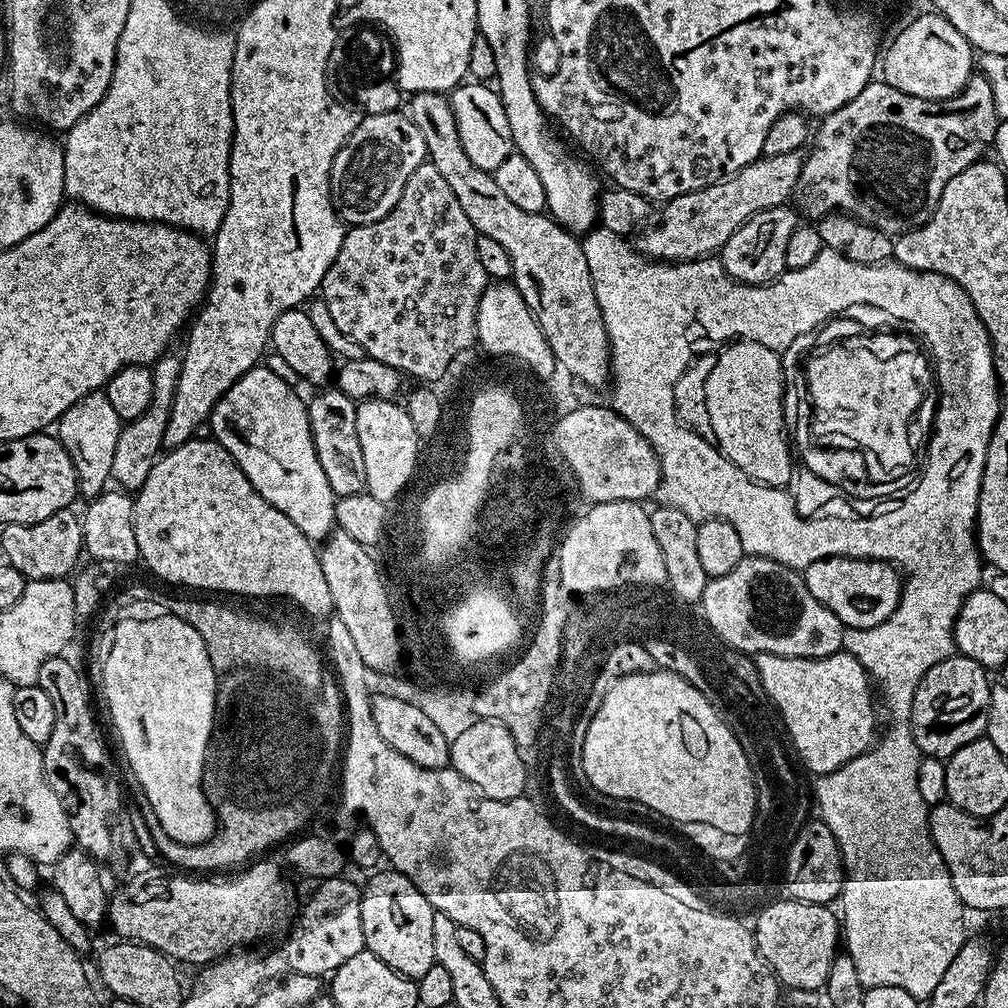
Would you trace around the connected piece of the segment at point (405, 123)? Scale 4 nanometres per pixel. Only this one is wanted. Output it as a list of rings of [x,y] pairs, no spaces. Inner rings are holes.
[[[403,111],[387,112],[386,114],[367,114],[361,119],[360,125],[350,134],[350,138],[338,150],[330,170],[330,190],[332,205],[345,225],[355,226],[378,222],[402,198],[402,190],[406,190],[406,181],[420,164],[425,163],[428,147],[422,138],[422,130],[414,126],[411,116]]]

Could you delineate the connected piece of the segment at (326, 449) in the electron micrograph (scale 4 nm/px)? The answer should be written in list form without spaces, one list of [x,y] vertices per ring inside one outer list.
[[[328,390],[317,391],[320,393],[307,401],[314,448],[332,491],[337,497],[353,496],[366,488],[366,462],[362,458],[362,442],[358,442],[357,401],[339,390],[324,391]]]

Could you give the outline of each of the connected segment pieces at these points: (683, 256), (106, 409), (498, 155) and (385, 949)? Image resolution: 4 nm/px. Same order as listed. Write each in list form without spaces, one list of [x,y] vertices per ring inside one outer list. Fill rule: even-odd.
[[[795,151],[777,156],[761,155],[760,159],[742,166],[733,176],[714,182],[702,190],[682,194],[667,201],[660,213],[649,219],[635,233],[634,247],[649,260],[679,262],[700,260],[719,253],[734,230],[738,230],[754,214],[770,210],[793,199],[798,174],[804,165],[805,153]]]
[[[104,390],[86,394],[86,398],[78,398],[78,402],[74,402],[74,406],[70,406],[70,410],[60,416],[58,439],[74,462],[76,486],[81,497],[98,496],[109,487],[114,466],[114,449],[121,427],[121,418],[114,414],[114,406],[110,406],[110,398]]]
[[[464,82],[452,89],[450,99],[466,158],[484,172],[495,173],[496,168],[514,152],[510,121],[506,118],[506,106],[502,106],[499,91],[484,82]]]
[[[377,871],[368,885],[363,885],[360,898],[360,931],[362,944],[373,952],[379,960],[386,962],[396,972],[408,979],[419,982],[422,974],[438,962],[436,956],[437,913],[432,903],[416,889],[414,882],[401,872]]]

